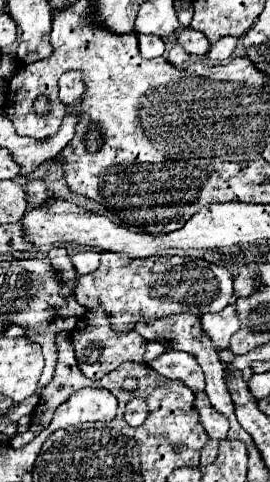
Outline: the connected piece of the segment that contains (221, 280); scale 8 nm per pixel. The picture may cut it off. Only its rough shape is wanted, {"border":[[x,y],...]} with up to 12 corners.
{"border":[[101,252],[75,296],[115,330],[231,304],[233,274],[191,256]]}

